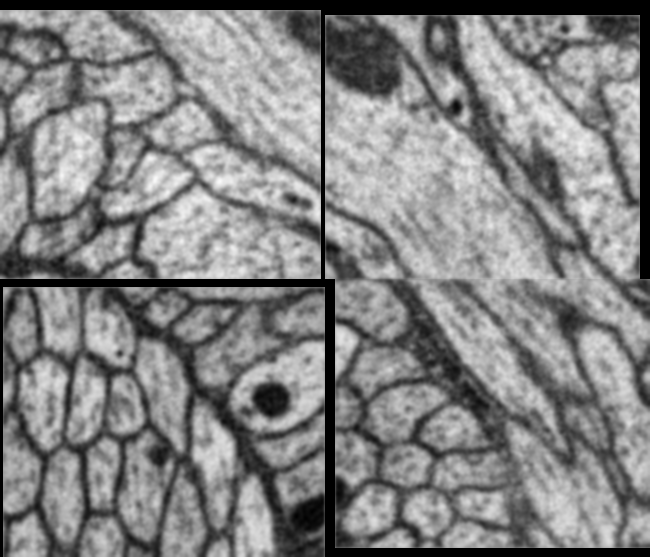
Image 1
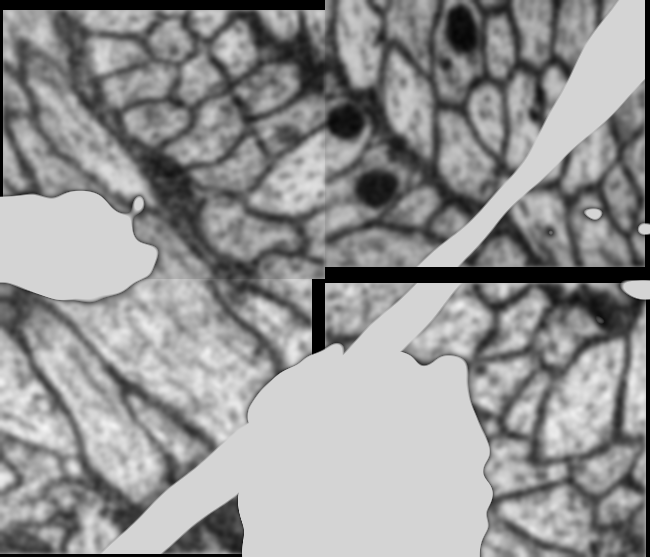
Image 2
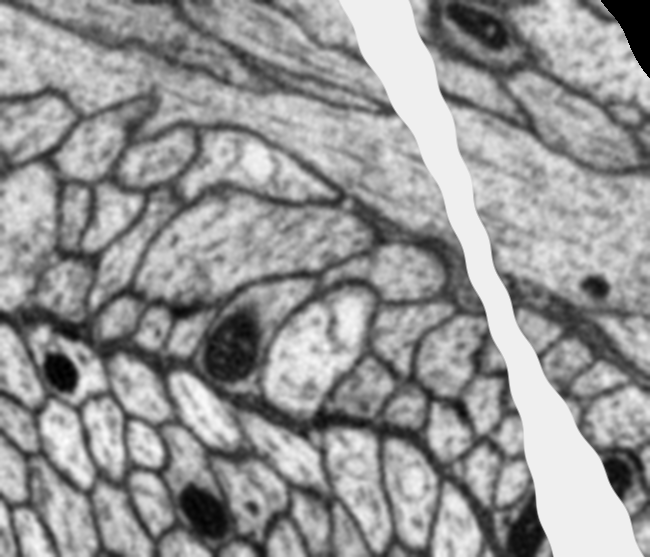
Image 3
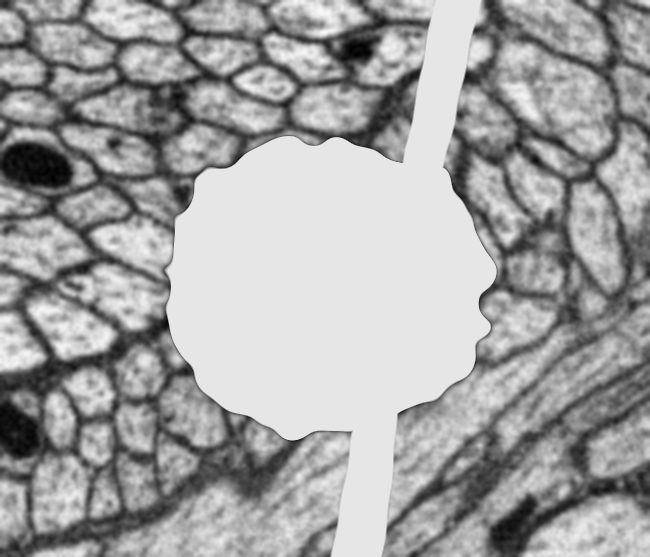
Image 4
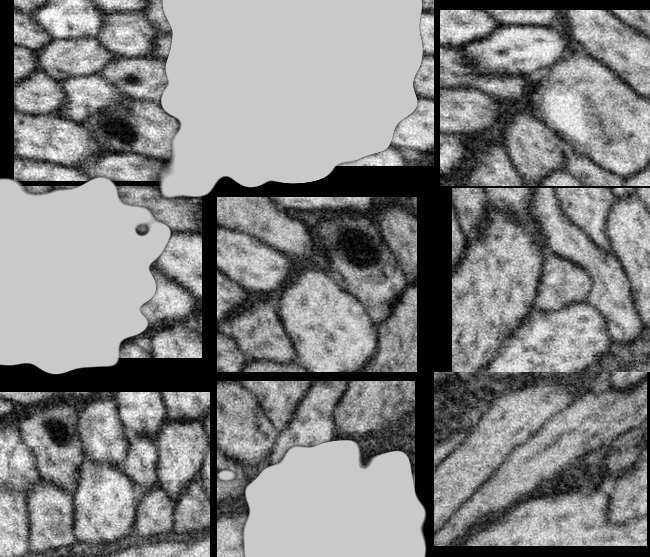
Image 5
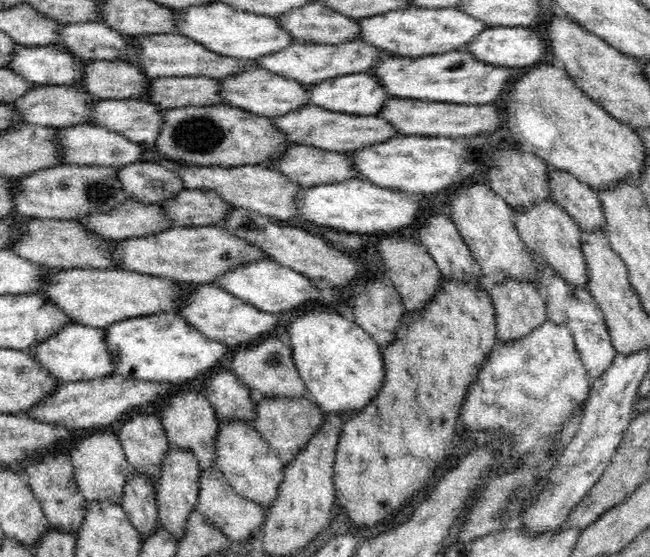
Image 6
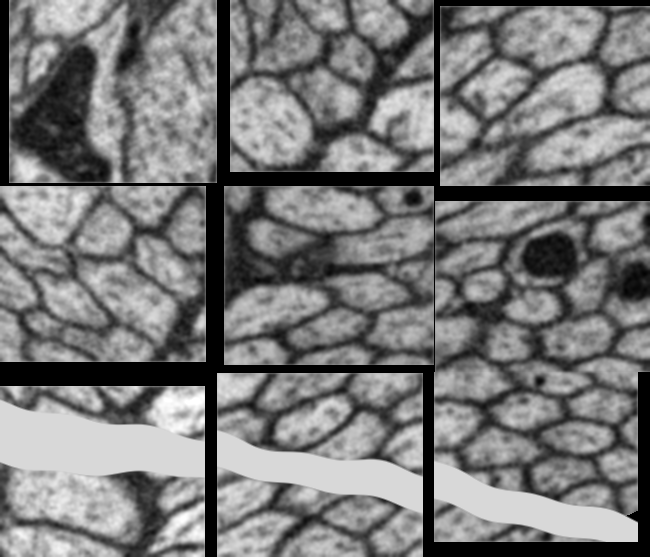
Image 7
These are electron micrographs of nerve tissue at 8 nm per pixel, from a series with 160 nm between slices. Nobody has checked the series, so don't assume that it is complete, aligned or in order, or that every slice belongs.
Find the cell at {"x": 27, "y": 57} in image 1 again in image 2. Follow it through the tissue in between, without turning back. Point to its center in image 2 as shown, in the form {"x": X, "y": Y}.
{"x": 619, "y": 505}

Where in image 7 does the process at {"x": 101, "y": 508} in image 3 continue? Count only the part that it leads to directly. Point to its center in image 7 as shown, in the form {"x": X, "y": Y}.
{"x": 358, "y": 513}

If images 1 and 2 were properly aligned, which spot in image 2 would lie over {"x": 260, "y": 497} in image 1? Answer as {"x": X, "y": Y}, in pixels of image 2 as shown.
{"x": 350, "y": 18}

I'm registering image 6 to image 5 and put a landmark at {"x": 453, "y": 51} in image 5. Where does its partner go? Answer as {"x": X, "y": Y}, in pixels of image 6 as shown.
{"x": 398, "y": 55}

